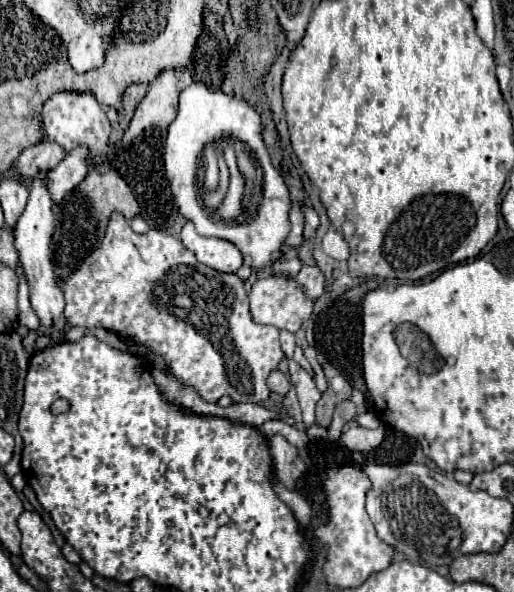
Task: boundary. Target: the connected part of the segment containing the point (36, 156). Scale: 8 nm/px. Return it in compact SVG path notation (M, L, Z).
M42 141L20 153L16 171L22 175L24 181L30 181L40 169L54 169L64 157L66 153L62 145L56 145L52 141Z

